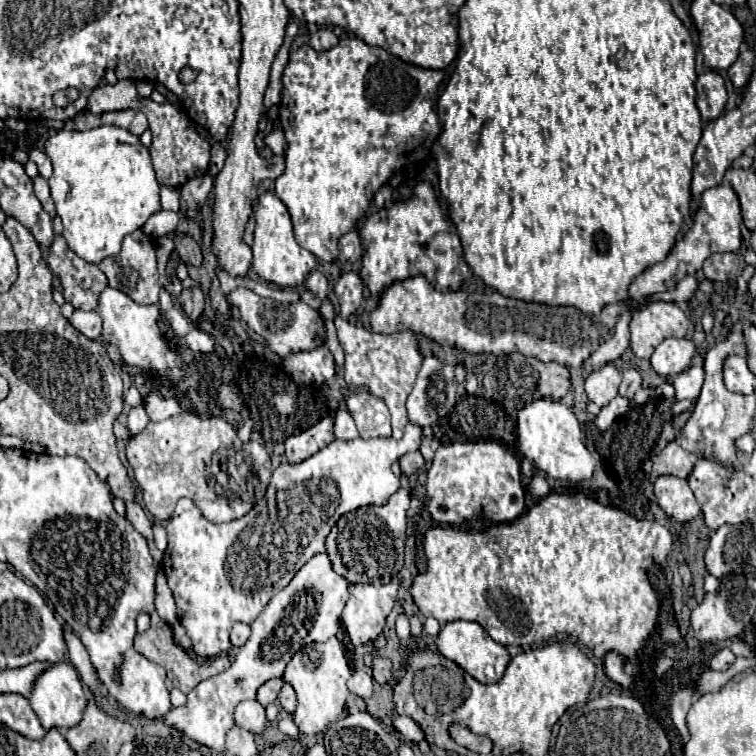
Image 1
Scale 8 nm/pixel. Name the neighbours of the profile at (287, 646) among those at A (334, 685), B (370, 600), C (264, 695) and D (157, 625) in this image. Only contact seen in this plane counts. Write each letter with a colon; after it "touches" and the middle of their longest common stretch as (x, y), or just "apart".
A: touches (300, 648)
B: touches (345, 604)
C: touches (265, 682)
D: touches (196, 685)

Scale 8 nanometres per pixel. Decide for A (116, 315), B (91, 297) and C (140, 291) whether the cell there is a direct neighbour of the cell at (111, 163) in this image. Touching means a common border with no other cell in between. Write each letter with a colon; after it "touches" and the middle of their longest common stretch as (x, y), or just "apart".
A: apart
B: touches (76, 253)
C: touches (120, 247)

